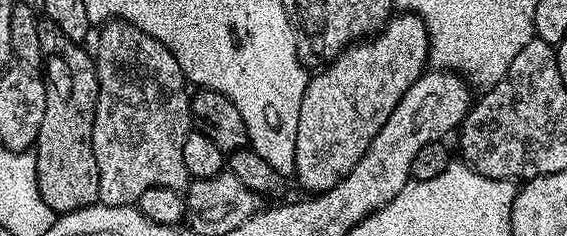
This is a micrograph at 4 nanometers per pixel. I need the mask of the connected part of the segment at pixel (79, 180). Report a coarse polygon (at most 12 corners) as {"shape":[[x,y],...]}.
{"shape":[[38,20],[49,109],[35,146],[57,215],[98,204],[97,63]]}

